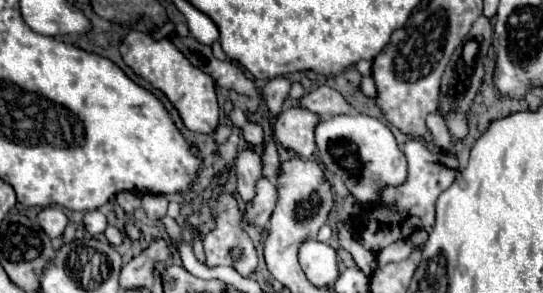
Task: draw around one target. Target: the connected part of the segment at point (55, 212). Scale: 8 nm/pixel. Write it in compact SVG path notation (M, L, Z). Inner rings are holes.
M46 207L38 213L38 223L42 225L42 229L46 229L46 233L54 239L60 237L68 225L68 217L64 215L62 209L58 207Z

